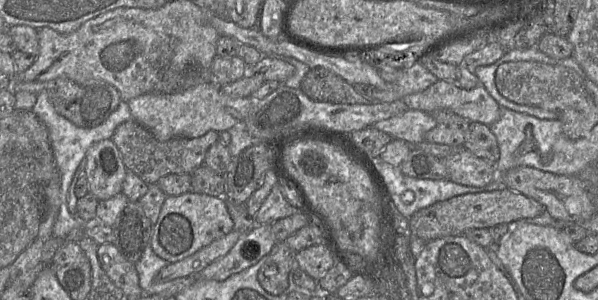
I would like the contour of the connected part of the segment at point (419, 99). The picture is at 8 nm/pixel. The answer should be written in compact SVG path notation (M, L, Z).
M438 79L425 90L406 95L401 100L409 109L428 113L451 110L469 122L487 126L499 119L501 108L480 82L475 88L467 90L457 82Z

